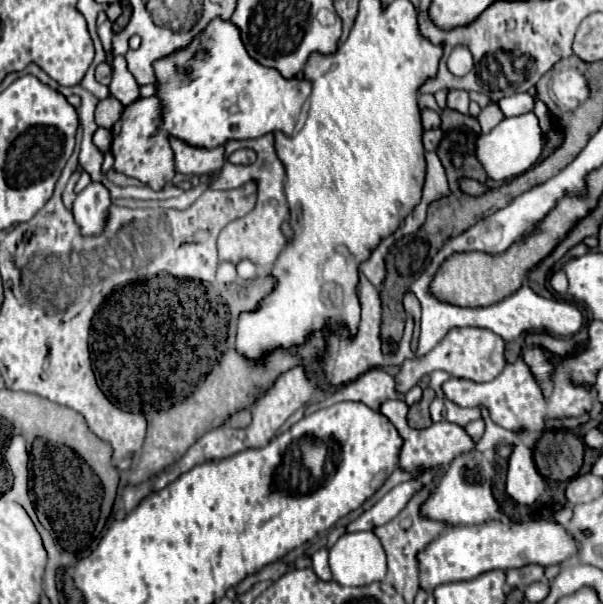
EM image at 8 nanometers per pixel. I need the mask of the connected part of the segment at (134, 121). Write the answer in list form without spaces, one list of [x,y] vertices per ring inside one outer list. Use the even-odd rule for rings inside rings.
[[[157,96],[137,98],[129,106],[125,106],[119,118],[119,132],[113,132],[111,154],[115,158],[115,170],[125,176],[137,178],[153,190],[161,190],[175,176],[175,160],[173,150],[169,146],[167,136],[159,128],[161,124],[161,104]]]

